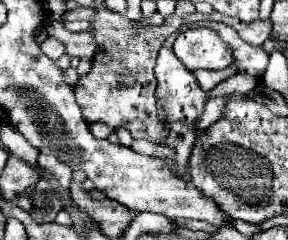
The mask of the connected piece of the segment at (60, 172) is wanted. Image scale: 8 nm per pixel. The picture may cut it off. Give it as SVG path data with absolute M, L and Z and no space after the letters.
M39 155L39 167L41 169L45 169L45 171L49 171L57 181L59 181L59 185L65 189L65 191L69 191L69 183L71 183L71 167L69 165L63 165L57 157L53 157L53 155Z

